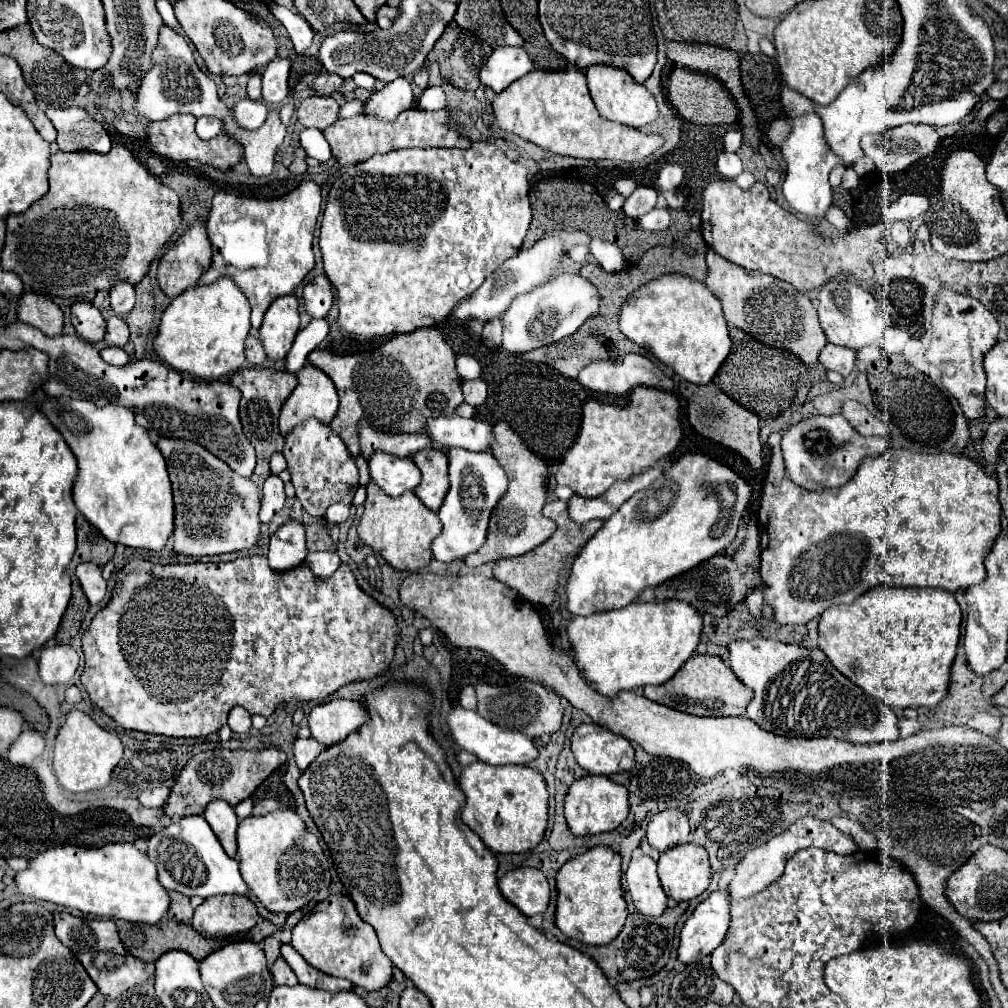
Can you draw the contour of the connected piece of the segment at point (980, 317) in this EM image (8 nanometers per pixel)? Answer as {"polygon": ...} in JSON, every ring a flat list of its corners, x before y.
{"polygon":[[942,286,940,292,934,296,932,342,926,352,926,360,940,368,942,384,958,400,964,416,970,422,986,414,986,400,984,400,986,374,982,368,982,360,986,352,998,342,996,336,998,336,998,320,976,298,954,292,948,286]]}

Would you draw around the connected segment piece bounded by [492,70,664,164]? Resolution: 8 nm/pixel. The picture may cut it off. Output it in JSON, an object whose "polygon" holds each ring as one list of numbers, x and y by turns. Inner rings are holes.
{"polygon":[[532,70,506,90,494,102,494,116,504,132,516,134,552,154,574,158,606,158,620,162,638,162,656,152,664,138,660,134,644,134,636,128,604,120,588,92,586,76,582,70]]}

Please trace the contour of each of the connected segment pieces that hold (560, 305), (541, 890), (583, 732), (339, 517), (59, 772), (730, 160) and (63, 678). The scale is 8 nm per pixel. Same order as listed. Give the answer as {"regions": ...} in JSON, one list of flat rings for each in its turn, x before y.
{"regions":[[[560,272,546,284,512,300,510,308,502,318,504,324,502,346,518,354,572,336,586,320,598,314,598,304,600,304,598,288,588,278,580,276,580,272]],[[516,868,500,878,500,890,524,916,544,914,550,904,550,886,538,868]],[[580,724,572,736,576,762,588,774,616,774,634,766,632,744,600,724]],[[332,504,326,512,326,522,330,524,342,524,350,516,350,504]],[[74,708,66,714,54,742,54,772,68,792,100,790,110,782,114,766,122,760,122,752,124,748,116,734,106,732,88,714]],[[722,152,722,154,718,156,718,172,720,172,724,178,734,180,734,178,742,172,742,160,738,158,738,154]],[[68,644,44,646,40,650,40,678,46,684,68,684,78,670,78,654]]]}

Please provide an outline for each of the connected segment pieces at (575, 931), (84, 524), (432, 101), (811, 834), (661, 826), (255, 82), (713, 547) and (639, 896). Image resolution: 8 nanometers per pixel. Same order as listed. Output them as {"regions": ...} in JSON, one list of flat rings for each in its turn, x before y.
{"regions":[[[608,846,590,848,584,854,570,858,556,874,558,904,556,904,556,926,570,938,584,944,608,944,626,922,628,910,622,892,622,858]],[[82,514,76,516,76,534,78,534,78,548,74,554,74,564,80,562,94,562,104,566,114,556,114,544,106,540]],[[430,86,420,96,420,110,442,110,446,108,446,94,440,86]],[[810,816,800,818,788,830,784,830,782,834,778,834,772,840,764,842,762,846,750,850,742,858,742,862,736,868,736,874,734,874,732,882,728,884,728,890,730,890,732,900,740,900,740,898,746,898,746,896,754,896,760,890,764,890,768,884,776,882,782,876,782,872,784,872,784,864,798,850,810,848,810,846,824,848,824,850,830,850,830,852,836,852,836,854,854,854,858,850,858,844,854,842,854,838,848,836,848,834,844,834,844,832,840,832,838,828,834,828,830,820,818,820,818,818,810,818]],[[664,810,656,814,648,824,648,844,660,852,690,842,688,816,680,810]],[[252,74,248,80,248,86,246,86,250,100,260,100,260,84,262,84,262,76]],[[688,452,670,466,664,474,654,480,646,490,636,492,628,498,618,512,604,522,604,526,588,540,572,562,572,576,568,578,566,596,568,610,574,616,590,616,604,610,624,608,638,598,638,594,648,586,658,586,680,572,686,572,720,552,724,552,738,532,738,522,750,506,752,486,742,480,732,468,700,454]],[[636,852,626,870,628,890,632,894,632,902,636,910,644,916,660,916,668,908,668,896,664,894,658,874,656,862,642,852]]]}

